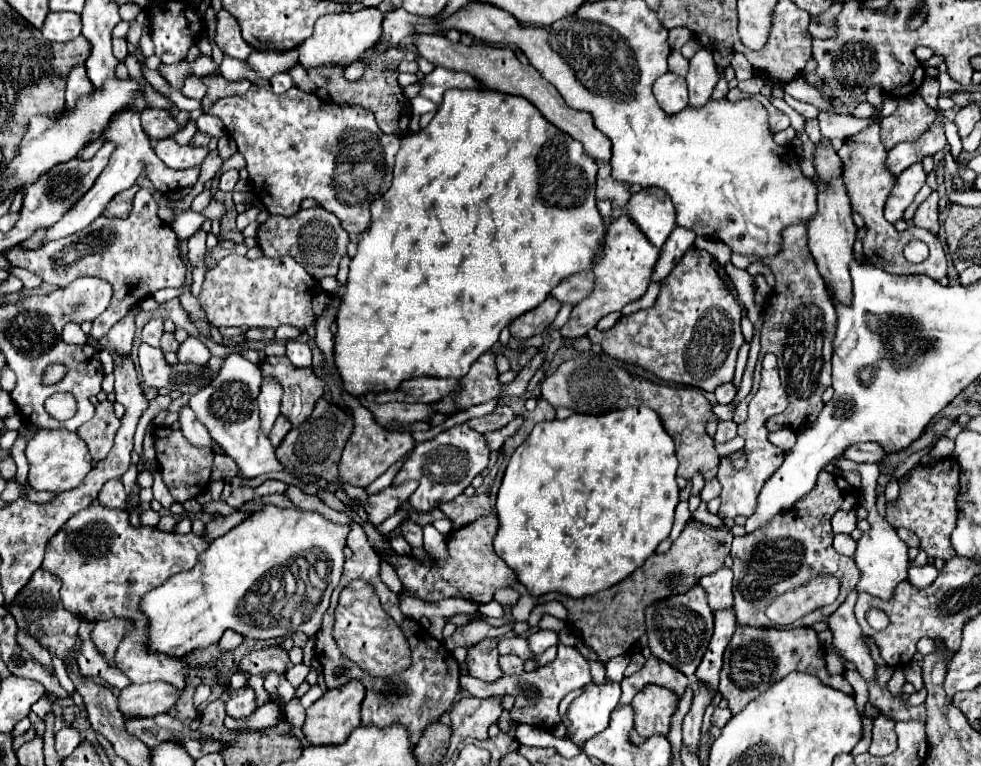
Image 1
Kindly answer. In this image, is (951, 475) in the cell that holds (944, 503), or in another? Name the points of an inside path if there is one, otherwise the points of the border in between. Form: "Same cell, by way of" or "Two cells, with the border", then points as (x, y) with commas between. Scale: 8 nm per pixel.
Same cell, by way of (940, 482)

